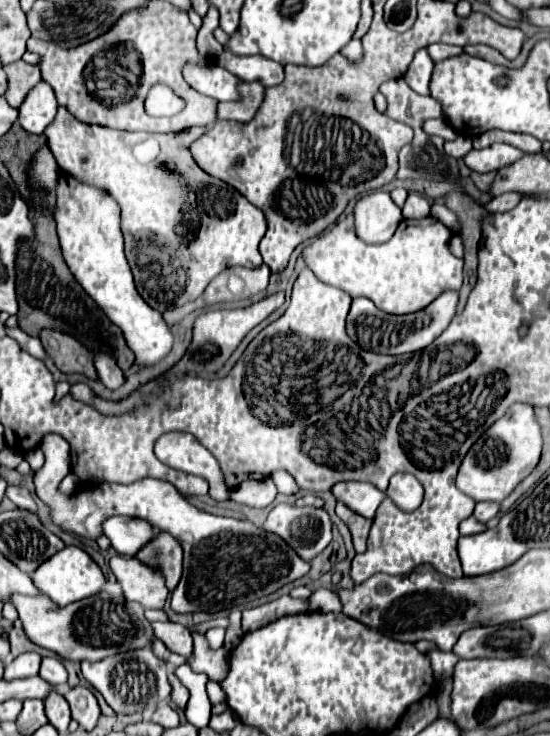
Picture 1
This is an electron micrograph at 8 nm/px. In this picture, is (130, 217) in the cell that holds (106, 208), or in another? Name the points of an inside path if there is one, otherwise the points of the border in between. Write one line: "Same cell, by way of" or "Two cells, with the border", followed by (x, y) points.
Two cells, with the border (80, 179), (84, 184), (91, 184), (95, 185), (96, 188), (104, 189), (119, 204), (126, 257)

